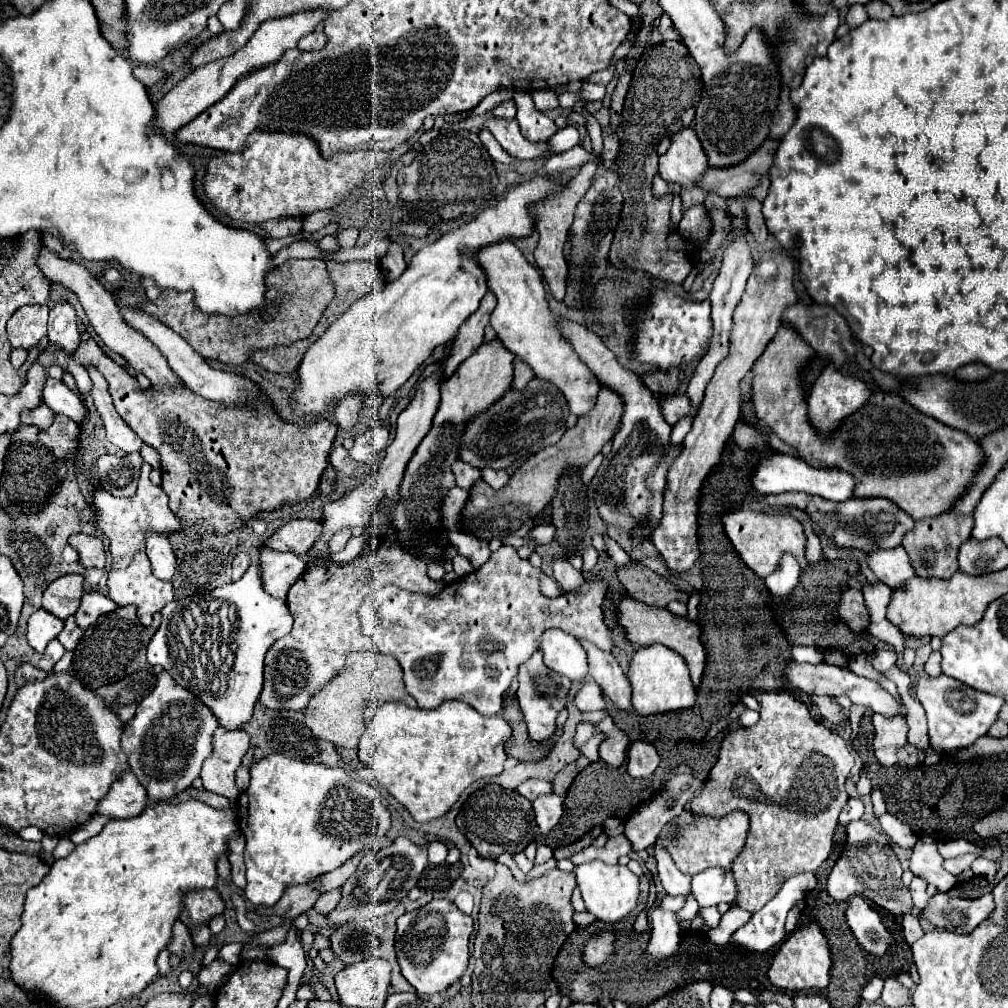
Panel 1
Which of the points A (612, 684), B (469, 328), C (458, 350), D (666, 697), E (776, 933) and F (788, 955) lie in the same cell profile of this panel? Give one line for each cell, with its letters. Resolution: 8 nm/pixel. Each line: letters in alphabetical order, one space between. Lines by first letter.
A
B C
D
E
F

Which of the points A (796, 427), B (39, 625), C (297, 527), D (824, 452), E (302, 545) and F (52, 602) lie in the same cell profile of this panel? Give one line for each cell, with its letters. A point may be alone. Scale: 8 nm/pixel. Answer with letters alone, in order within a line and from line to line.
A D
B
C E
F

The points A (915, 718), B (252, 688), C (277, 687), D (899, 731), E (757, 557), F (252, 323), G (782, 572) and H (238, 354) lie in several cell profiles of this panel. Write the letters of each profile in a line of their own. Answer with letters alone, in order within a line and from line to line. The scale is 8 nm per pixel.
A
B
C
D
E
F H
G

